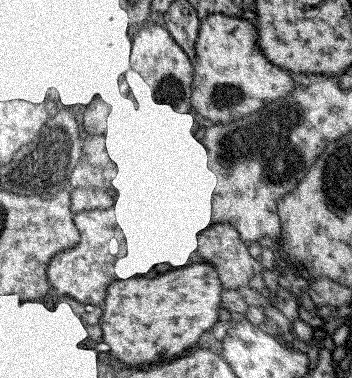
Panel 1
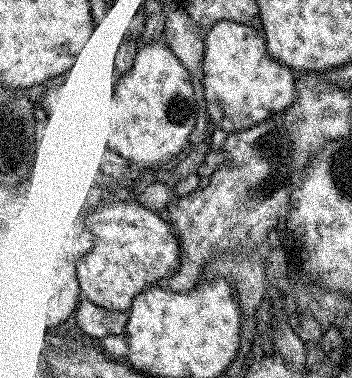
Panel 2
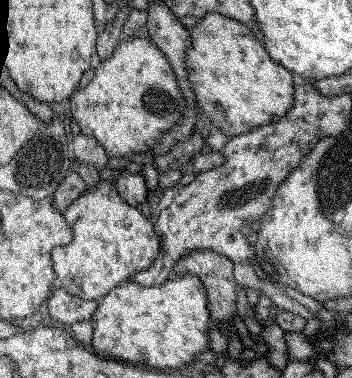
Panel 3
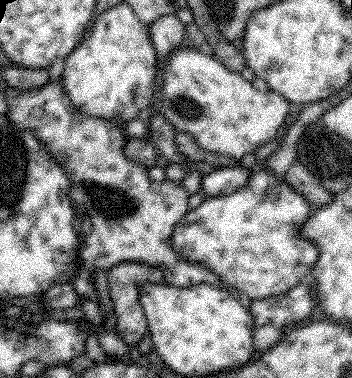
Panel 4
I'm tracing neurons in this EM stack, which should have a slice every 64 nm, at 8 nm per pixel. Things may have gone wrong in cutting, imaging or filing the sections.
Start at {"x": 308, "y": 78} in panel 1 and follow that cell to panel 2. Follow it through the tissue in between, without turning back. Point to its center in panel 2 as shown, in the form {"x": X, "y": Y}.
{"x": 250, "y": 194}

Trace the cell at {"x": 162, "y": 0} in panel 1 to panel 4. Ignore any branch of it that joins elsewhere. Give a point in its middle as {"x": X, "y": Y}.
{"x": 197, "y": 38}

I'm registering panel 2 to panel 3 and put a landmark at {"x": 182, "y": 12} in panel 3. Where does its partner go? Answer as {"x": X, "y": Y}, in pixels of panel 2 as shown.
{"x": 194, "y": 22}

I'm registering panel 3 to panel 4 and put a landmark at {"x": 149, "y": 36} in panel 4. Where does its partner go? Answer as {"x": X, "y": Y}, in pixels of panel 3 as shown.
{"x": 183, "y": 40}

